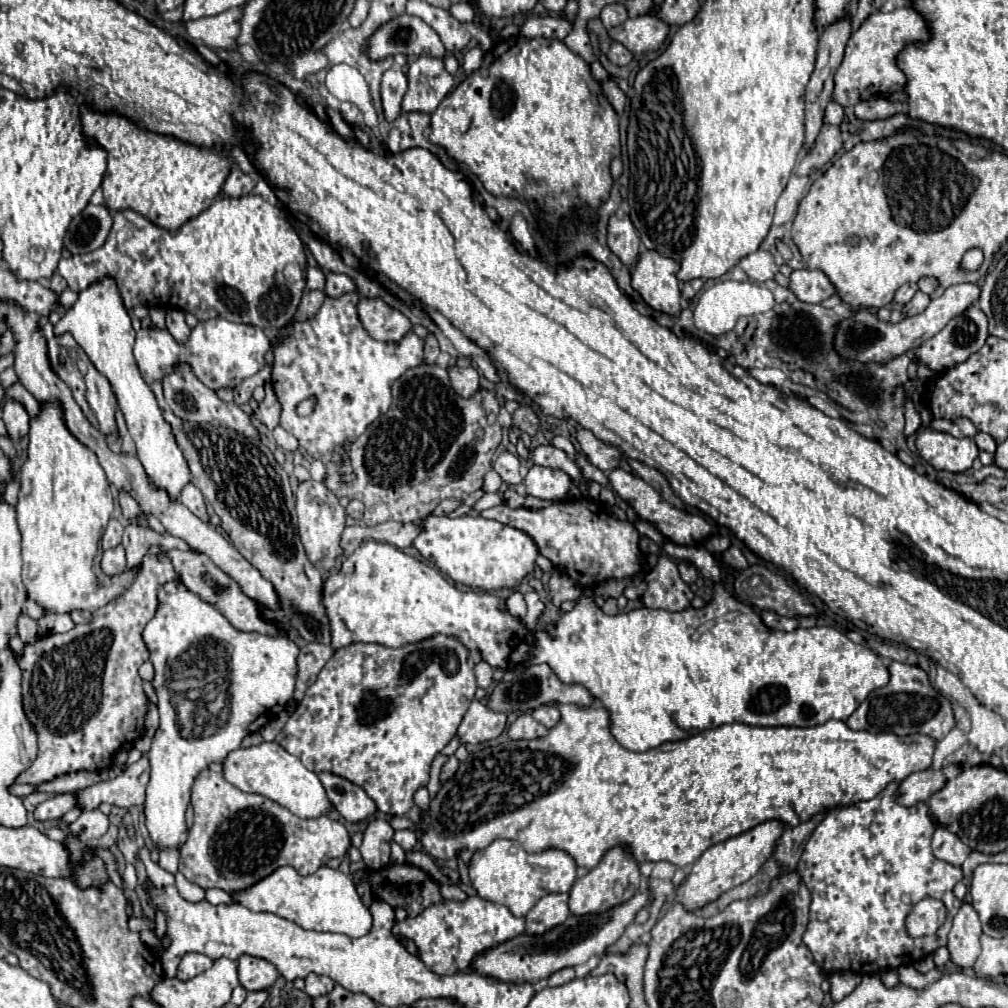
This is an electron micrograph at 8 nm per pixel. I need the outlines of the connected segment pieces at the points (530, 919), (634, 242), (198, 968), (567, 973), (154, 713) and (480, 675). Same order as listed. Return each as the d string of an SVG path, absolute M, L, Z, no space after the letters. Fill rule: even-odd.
M548 893L544 895L526 915L526 933L540 935L560 923L570 915L568 893Z
M616 215L610 217L608 221L608 247L614 255L622 259L626 267L634 265L638 255L640 255L640 237L630 221L630 217L618 219Z
M186 953L178 965L178 979L186 981L186 979L192 979L196 975L200 975L202 971L210 969L212 967L212 959L206 957L206 955L200 955L200 953Z
M566 967L566 969L560 969L560 971L552 973L548 977L548 985L550 987L558 987L558 985L564 985L564 983L568 983L572 979L574 979L574 969L572 967Z
M149 702L148 711L144 721L145 735L152 739L154 737L154 733L156 733L156 729L158 729L158 725L159 714L157 706Z
M480 661L480 663L476 663L474 671L476 671L476 681L478 681L478 685L480 685L482 689L490 687L490 683L492 683L492 667L490 667L486 661Z

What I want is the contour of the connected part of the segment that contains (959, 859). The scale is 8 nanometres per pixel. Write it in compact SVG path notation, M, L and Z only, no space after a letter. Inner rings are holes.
M938 825L934 831L934 837L932 837L932 853L942 861L960 867L964 863L964 859L970 855L970 847L966 847L958 839L958 835L954 835L946 827Z

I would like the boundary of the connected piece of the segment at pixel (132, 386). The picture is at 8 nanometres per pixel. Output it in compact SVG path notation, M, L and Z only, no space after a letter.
M104 279L96 285L90 285L86 291L78 295L78 301L66 311L66 315L54 325L54 333L72 333L76 343L86 351L94 367L110 381L114 395L118 399L118 407L124 413L128 431L136 443L136 455L142 461L150 481L156 487L168 491L172 499L176 499L186 483L192 481L190 469L180 447L174 441L170 425L162 417L162 409L150 387L144 383L138 365L132 355L134 347L134 329L130 325L130 315L118 295L114 279Z

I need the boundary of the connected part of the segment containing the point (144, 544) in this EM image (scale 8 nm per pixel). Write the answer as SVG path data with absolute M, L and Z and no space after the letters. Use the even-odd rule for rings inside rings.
M130 521L124 527L124 539L122 545L126 549L128 567L140 565L142 557L148 553L148 549L154 545L161 545L165 549L177 548L188 551L191 547L182 539L176 538L169 533L159 534L152 531L148 525L142 525L138 521Z

